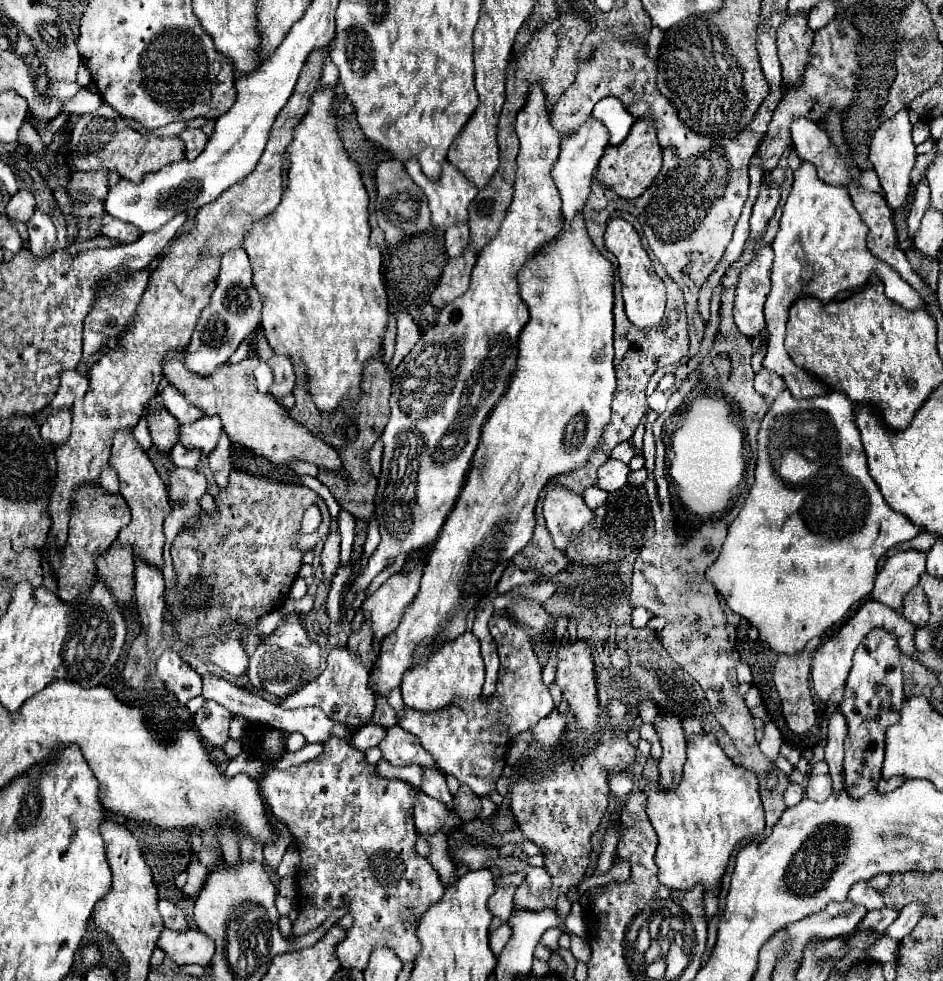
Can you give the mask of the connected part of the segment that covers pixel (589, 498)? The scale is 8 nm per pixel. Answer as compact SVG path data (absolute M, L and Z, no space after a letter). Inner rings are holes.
M588 486L588 488L584 490L584 494L582 494L586 506L592 508L592 510L594 510L596 506L600 506L600 504L606 500L606 496L608 496L608 492L604 492L604 490L596 488L596 486Z

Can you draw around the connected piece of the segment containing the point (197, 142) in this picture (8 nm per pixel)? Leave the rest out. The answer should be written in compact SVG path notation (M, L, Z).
M186 128L184 132L180 132L180 138L184 140L188 160L194 160L204 150L204 146L208 142L208 136L200 128Z

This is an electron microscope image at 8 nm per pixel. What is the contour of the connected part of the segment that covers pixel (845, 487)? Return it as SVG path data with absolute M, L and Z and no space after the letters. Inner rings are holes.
M782 390L776 400L772 402L768 414L764 416L762 424L760 424L760 430L758 430L758 460L756 460L756 480L754 480L754 486L750 488L750 494L746 498L746 504L744 508L740 510L740 514L736 516L736 520L730 524L728 528L728 536L726 536L726 542L722 544L722 550L720 550L720 556L718 560L706 570L706 578L716 586L716 590L726 598L728 606L740 614L742 618L746 618L754 628L758 628L760 632L760 640L764 640L772 650L780 652L780 654L798 654L802 652L802 648L806 646L808 640L820 636L824 630L828 630L832 624L840 622L848 612L850 608L860 602L862 598L868 598L868 594L872 592L874 588L874 576L876 576L876 562L878 558L894 544L900 544L900 542L908 542L912 538L916 538L918 534L922 532L920 526L914 526L910 522L908 516L892 510L888 506L888 502L882 498L880 494L880 488L876 486L876 482L870 478L868 474L868 466L866 466L866 452L864 452L864 446L862 446L862 440L860 440L860 432L854 424L854 404L848 400L848 396L844 392L830 392L826 396L816 396L816 398L792 398L792 394L786 390ZM786 448L794 448L798 450L802 456L806 458L812 458L812 462L818 462L820 464L820 472L804 482L804 484L786 484L784 480L778 478L778 474L774 472L774 468L778 466L778 460L780 460L780 454L786 450Z

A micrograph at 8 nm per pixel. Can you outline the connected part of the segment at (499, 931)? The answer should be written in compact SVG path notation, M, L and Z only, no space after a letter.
M502 924L494 932L490 932L490 950L494 952L494 956L500 956L500 952L506 946L506 942L510 940L510 934L512 934L512 930L510 930L508 924Z

